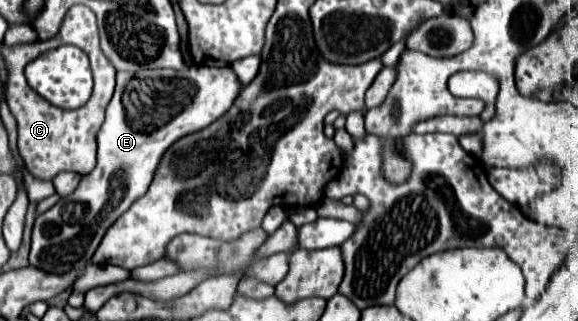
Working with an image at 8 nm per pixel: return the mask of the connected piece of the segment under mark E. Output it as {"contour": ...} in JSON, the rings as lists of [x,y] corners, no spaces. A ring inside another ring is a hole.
{"contour":[[[186,67],[182,71],[152,69],[152,71],[138,71],[138,73],[118,71],[114,97],[106,107],[106,119],[96,135],[98,165],[90,175],[82,177],[82,183],[72,195],[62,197],[52,209],[36,217],[34,231],[32,231],[30,265],[44,273],[56,273],[56,275],[68,271],[82,271],[90,263],[108,227],[138,197],[142,197],[148,191],[168,147],[172,147],[178,139],[214,123],[222,113],[226,113],[226,109],[230,109],[230,103],[234,101],[234,95],[238,95],[238,91],[240,91],[240,83],[238,79],[234,79],[234,71],[230,71],[230,67]]]}

